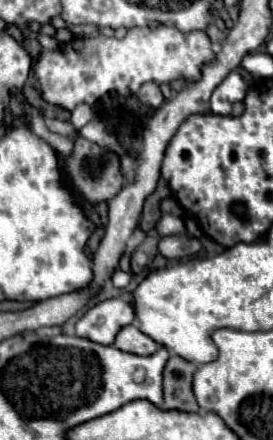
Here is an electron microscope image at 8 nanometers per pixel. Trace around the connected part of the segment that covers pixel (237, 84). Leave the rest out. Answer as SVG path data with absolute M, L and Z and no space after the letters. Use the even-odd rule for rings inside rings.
M237 72L227 74L225 80L211 94L211 112L231 114L231 104L237 100L243 100L245 92L247 92L245 80Z

